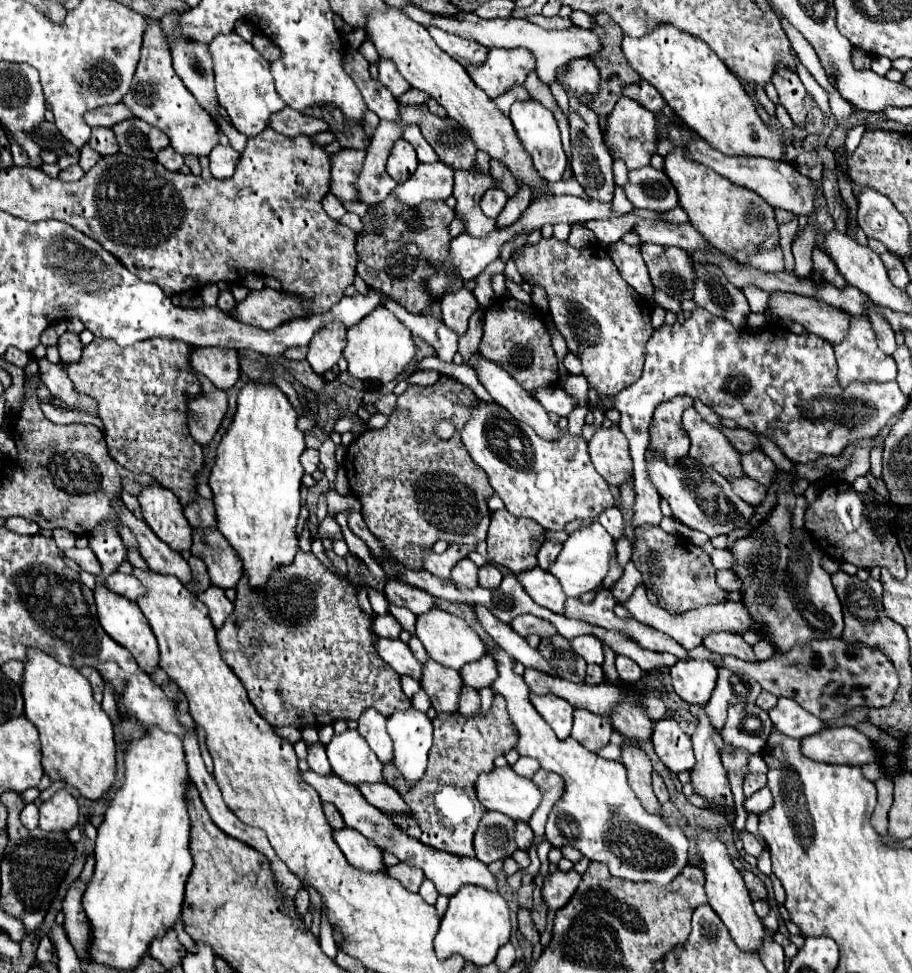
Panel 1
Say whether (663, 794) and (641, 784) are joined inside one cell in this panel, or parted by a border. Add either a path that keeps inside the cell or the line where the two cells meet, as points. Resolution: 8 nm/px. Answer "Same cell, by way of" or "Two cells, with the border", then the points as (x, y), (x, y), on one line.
Two cells, with the border (654, 772), (652, 774), (652, 788), (655, 792), (655, 795), (657, 796), (657, 799), (659, 800), (659, 803), (662, 804)

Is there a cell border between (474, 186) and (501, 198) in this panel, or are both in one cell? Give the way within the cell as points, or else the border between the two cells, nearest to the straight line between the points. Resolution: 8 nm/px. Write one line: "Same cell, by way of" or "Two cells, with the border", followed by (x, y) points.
Two cells, with the border (494, 186), (487, 189), (487, 192), (483, 195), (483, 198), (480, 200), (480, 208), (487, 217), (496, 220)

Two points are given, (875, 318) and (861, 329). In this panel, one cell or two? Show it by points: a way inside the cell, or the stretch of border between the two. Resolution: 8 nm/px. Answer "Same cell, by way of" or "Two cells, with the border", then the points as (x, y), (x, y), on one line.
Two cells, with the border (866, 314), (873, 326), (879, 349), (883, 353), (893, 356)

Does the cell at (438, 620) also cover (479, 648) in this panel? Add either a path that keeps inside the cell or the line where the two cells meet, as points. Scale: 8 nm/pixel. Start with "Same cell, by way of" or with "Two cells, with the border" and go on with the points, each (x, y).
Same cell, by way of (456, 637)

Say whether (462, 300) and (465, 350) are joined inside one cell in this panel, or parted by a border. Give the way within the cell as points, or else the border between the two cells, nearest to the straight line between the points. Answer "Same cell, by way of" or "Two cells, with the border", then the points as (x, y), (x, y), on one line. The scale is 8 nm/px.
Two cells, with the border (458, 336), (463, 336), (467, 332), (469, 317), (471, 317), (471, 315), (475, 311), (477, 311), (477, 309), (479, 309)

